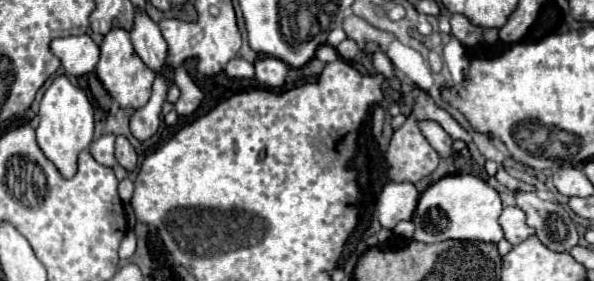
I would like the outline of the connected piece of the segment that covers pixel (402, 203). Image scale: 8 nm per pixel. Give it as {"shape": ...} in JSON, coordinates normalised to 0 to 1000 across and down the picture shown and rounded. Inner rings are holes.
{"shape":[[[650,651],[636,701],[636,786],[646,815],[663,815],[667,794],[694,779],[704,722],[704,680],[694,651]]]}

